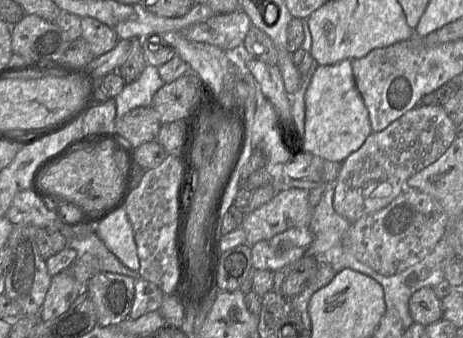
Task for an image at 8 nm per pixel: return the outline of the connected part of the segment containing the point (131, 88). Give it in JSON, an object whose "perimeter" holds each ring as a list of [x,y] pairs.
{"perimeter":[[[147,64],[137,80],[125,84],[115,98],[116,118],[137,107],[151,106],[153,96],[164,85],[158,67]]]}

